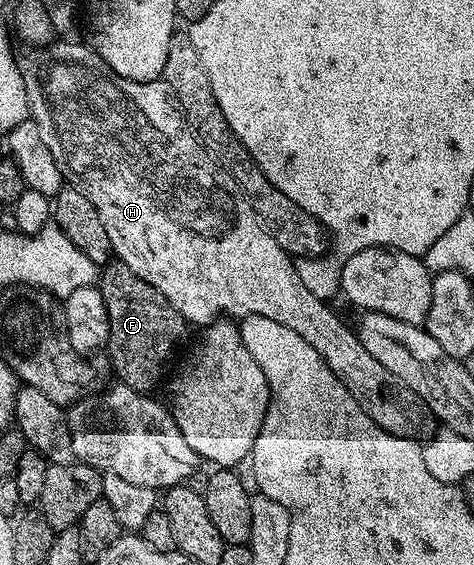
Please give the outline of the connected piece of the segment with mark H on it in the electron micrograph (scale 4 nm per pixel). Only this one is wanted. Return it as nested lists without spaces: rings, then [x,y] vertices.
[[[55,40],[48,45],[27,48],[24,51],[23,55],[21,53],[18,55],[17,61],[23,77],[23,87],[27,93],[27,108],[30,117],[41,132],[41,140],[45,140],[45,145],[53,154],[57,168],[62,172],[64,179],[74,189],[81,191],[93,204],[93,208],[97,208],[97,216],[109,236],[114,257],[127,265],[137,276],[141,276],[141,280],[145,280],[145,284],[157,288],[157,292],[161,292],[161,296],[165,296],[165,300],[169,300],[169,304],[173,304],[173,308],[177,308],[177,312],[183,317],[184,323],[191,325],[192,322],[195,328],[202,328],[208,326],[210,322],[220,321],[224,316],[231,320],[242,320],[251,314],[253,316],[265,316],[265,320],[277,320],[277,324],[281,324],[285,328],[293,328],[293,332],[297,332],[297,336],[301,336],[305,340],[305,344],[317,348],[317,356],[321,356],[321,360],[325,360],[325,364],[334,372],[337,380],[341,380],[341,384],[345,384],[345,388],[353,396],[353,400],[357,400],[357,404],[362,410],[377,425],[385,428],[385,432],[395,434],[398,438],[414,438],[416,440],[426,440],[435,433],[437,422],[425,403],[406,384],[397,380],[397,376],[393,376],[393,372],[389,372],[389,368],[384,368],[374,356],[369,356],[369,351],[365,348],[365,344],[361,344],[361,340],[355,335],[354,329],[348,323],[346,326],[310,290],[312,287],[305,281],[301,270],[301,275],[299,275],[299,270],[295,267],[298,265],[293,261],[290,254],[284,252],[281,244],[277,244],[277,240],[273,240],[273,236],[260,222],[260,218],[255,214],[254,208],[250,206],[250,202],[241,188],[223,170],[222,166],[219,166],[215,159],[204,150],[198,138],[191,133],[186,117],[165,81],[134,82],[128,78],[117,76],[117,72],[113,72],[113,68],[109,68],[109,64],[105,64],[105,60],[101,60],[101,56],[97,56],[97,52],[91,49],[90,45],[84,43],[82,46],[79,42],[58,42]]]

